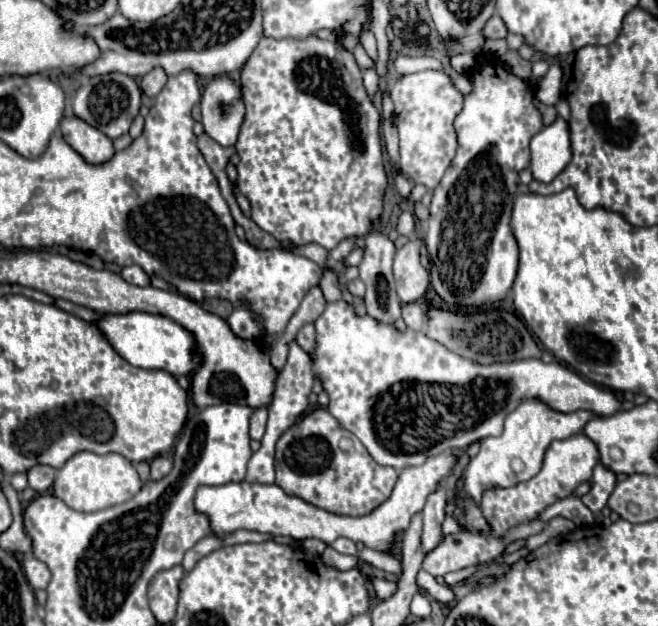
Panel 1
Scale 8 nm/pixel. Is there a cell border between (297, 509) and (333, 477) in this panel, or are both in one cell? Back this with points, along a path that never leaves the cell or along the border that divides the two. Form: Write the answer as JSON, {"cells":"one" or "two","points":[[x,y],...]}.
{"cells":"two","points":[[286,493],[290,496],[296,496],[296,498],[300,498],[300,500],[304,500],[308,504],[322,508],[322,510],[327,510]]}

